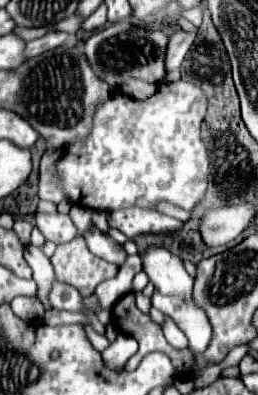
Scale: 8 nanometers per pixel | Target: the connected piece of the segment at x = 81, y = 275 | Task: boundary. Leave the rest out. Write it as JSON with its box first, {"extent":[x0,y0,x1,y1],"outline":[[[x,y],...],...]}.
{"extent":[53,235,119,297],"outline":[[[81,235],[71,243],[57,247],[53,255],[53,267],[55,279],[77,287],[81,297],[89,297],[91,287],[97,287],[101,281],[115,277],[119,271],[119,267],[113,263],[91,255]]]}

